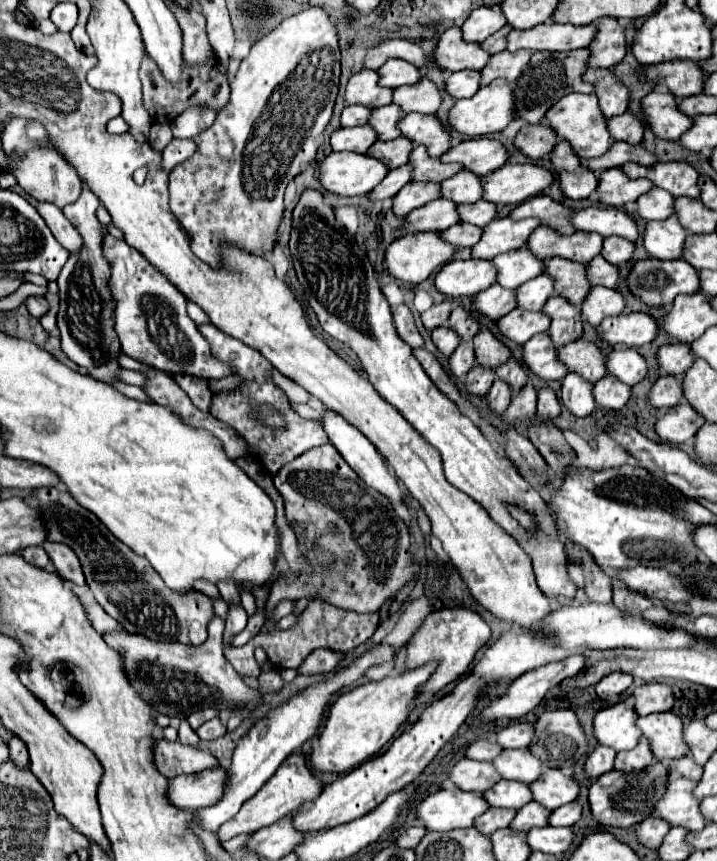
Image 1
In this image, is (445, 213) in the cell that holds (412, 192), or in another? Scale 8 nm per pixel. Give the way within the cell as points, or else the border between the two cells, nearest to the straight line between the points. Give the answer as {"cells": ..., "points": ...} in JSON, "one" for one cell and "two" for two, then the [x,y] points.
{"cells":"two","points":[[404,218],[413,209],[417,210],[417,207],[423,207],[429,201],[440,198]]}

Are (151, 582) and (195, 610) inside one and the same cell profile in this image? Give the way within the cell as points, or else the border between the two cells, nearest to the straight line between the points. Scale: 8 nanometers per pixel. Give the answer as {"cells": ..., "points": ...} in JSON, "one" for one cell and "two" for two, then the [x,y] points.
{"cells":"one","points":[[186,602]]}

